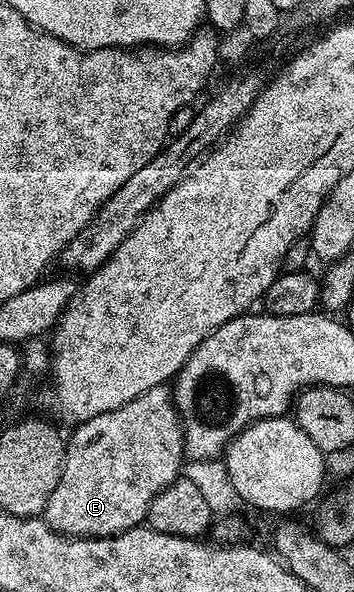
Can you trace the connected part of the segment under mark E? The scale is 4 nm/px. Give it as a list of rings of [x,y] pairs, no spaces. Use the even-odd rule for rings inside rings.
[[[166,385],[149,388],[141,396],[129,400],[113,412],[101,412],[89,420],[78,423],[69,434],[67,455],[63,461],[61,480],[53,488],[42,519],[59,534],[72,538],[109,538],[126,530],[134,530],[147,517],[150,502],[167,485],[180,477],[185,463],[183,453],[183,423],[175,410],[172,391]]]

